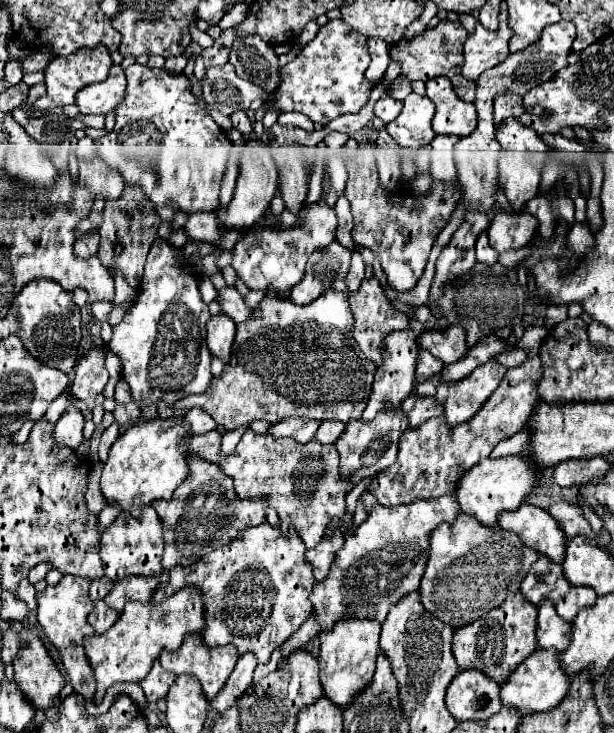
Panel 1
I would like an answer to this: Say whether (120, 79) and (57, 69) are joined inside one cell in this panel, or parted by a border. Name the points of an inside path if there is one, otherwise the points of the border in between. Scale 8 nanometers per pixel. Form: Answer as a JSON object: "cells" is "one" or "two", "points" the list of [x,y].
{"cells":"two","points":[[75,104],[76,94],[82,88],[88,87],[88,84],[104,81],[108,77],[108,72],[113,65]]}

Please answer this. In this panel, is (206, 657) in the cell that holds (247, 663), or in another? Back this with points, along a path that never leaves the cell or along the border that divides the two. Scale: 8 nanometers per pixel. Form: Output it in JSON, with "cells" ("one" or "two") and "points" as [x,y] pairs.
{"cells":"two","points":[[210,702],[218,695],[218,692],[228,681],[241,655]]}

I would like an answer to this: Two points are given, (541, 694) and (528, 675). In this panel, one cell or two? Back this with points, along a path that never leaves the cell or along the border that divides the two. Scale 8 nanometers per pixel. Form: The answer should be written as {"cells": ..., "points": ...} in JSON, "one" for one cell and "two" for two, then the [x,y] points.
{"cells":"one","points":[[536,685]]}

